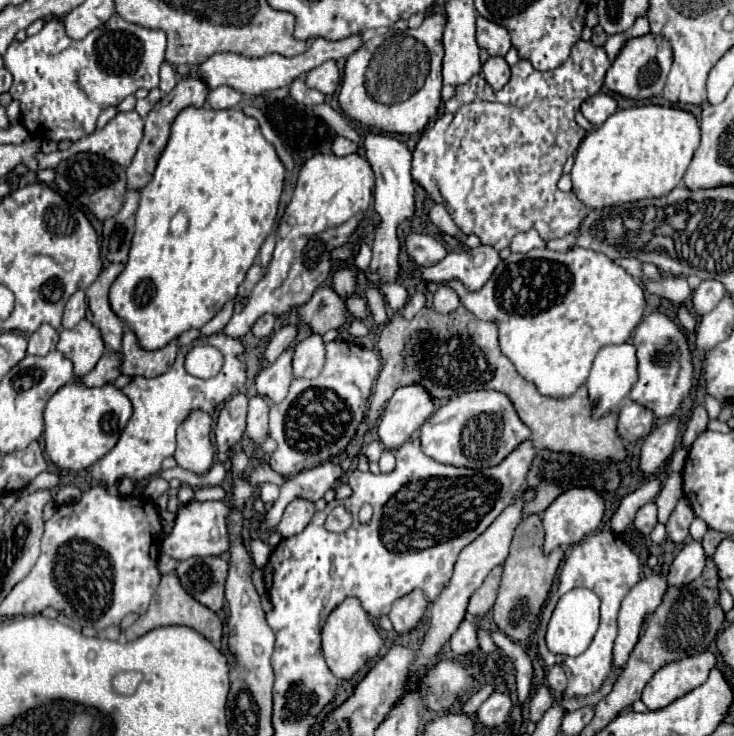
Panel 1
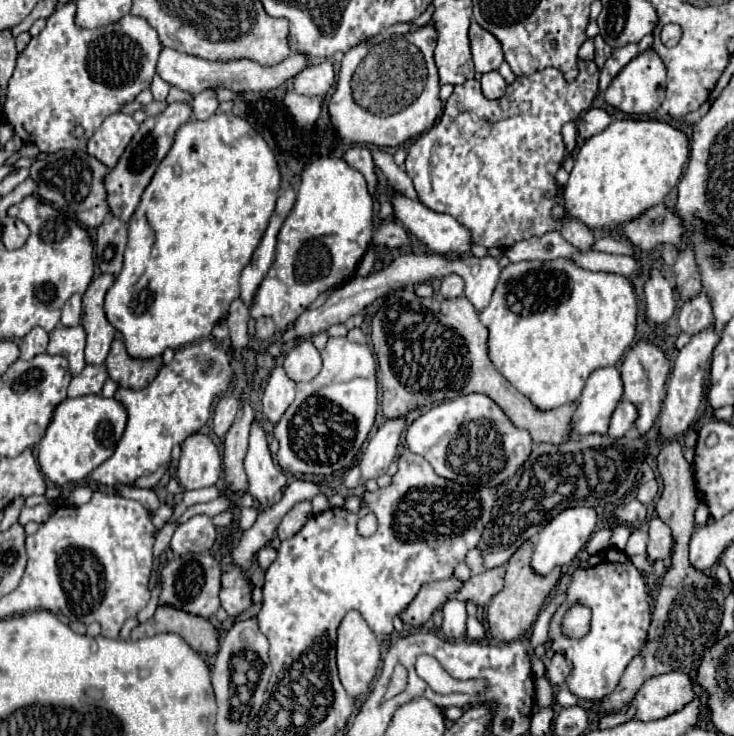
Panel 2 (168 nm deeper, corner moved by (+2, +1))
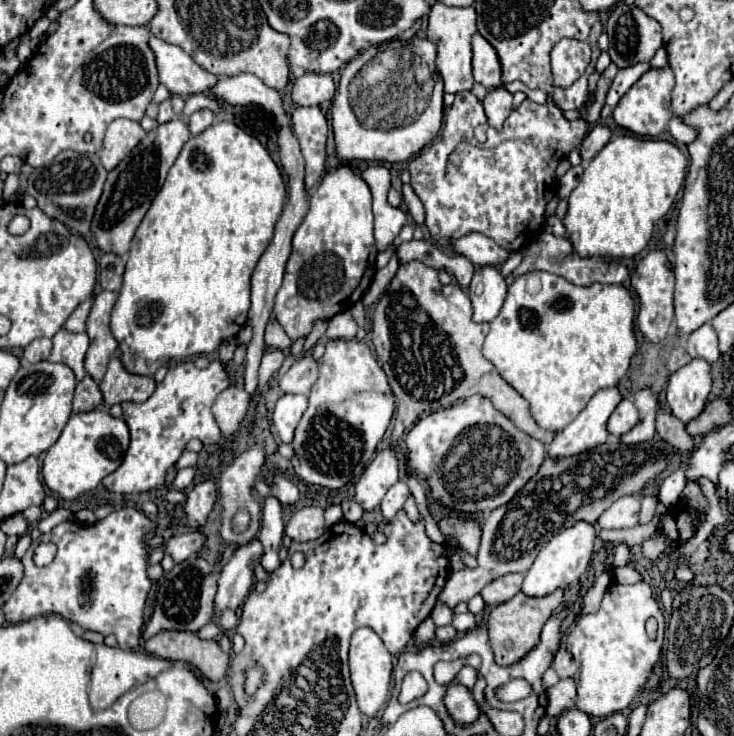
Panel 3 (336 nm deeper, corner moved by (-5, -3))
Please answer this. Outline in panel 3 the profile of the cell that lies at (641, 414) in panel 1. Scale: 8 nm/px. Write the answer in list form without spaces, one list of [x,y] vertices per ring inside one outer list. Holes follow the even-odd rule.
[[[624,399],[616,411],[610,415],[610,421],[608,421],[608,431],[616,437],[622,437],[626,435],[634,425],[638,423],[638,409],[634,407],[632,401]]]

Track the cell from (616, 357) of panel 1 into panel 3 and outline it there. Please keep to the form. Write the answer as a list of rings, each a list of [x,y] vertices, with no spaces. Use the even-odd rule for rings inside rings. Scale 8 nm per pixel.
[[[606,387],[602,391],[596,391],[594,397],[588,401],[586,409],[554,437],[554,441],[548,447],[550,457],[556,459],[556,457],[578,455],[586,449],[606,443],[608,439],[606,423],[620,401],[622,393],[618,387]]]

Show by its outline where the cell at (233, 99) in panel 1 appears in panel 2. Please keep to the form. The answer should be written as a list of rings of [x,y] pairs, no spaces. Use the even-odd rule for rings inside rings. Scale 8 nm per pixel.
[[[205,89],[205,91],[201,91],[199,95],[195,95],[195,99],[193,99],[193,103],[191,103],[191,109],[193,109],[195,119],[203,121],[203,119],[211,117],[211,115],[217,111],[217,105],[219,105],[219,103],[217,103],[215,93],[213,93],[211,89]]]

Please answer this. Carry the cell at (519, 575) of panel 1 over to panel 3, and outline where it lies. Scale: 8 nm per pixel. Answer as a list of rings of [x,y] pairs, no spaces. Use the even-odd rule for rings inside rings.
[[[562,589],[546,595],[546,597],[528,597],[516,593],[510,601],[498,605],[492,609],[488,617],[488,635],[490,635],[490,645],[494,649],[494,657],[498,665],[510,665],[522,659],[540,639],[540,629],[542,625],[550,619],[554,609],[562,603]]]

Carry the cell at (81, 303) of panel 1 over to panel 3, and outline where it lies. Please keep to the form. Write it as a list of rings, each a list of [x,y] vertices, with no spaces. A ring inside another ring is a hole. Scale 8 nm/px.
[[[90,299],[82,301],[82,303],[74,309],[74,313],[68,317],[66,329],[72,331],[72,333],[82,333],[82,331],[86,331],[86,319],[88,319],[90,307],[92,307],[92,301],[90,301]]]

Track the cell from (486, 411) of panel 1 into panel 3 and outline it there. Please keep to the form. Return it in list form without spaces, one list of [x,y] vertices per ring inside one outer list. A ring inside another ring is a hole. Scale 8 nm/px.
[[[472,395],[458,405],[420,419],[406,435],[406,445],[410,457],[408,469],[412,475],[428,483],[432,501],[462,513],[484,513],[506,505],[526,485],[526,481],[536,475],[544,461],[544,443],[530,439],[530,435],[520,431],[506,415],[496,411],[490,399],[480,395]]]

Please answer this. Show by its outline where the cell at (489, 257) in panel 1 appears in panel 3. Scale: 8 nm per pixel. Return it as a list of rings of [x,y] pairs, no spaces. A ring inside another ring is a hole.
[[[480,267],[470,283],[470,299],[474,305],[474,321],[490,323],[498,313],[506,297],[506,281],[500,269]]]

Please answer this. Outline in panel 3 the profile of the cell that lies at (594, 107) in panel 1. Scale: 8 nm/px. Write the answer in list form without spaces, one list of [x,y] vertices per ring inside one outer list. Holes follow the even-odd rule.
[[[602,121],[594,123],[592,129],[588,131],[586,139],[582,141],[582,147],[580,147],[580,155],[582,155],[582,159],[584,159],[584,161],[592,159],[592,157],[594,157],[594,155],[596,155],[596,153],[610,141],[610,137],[612,137],[612,133],[610,133],[610,129],[608,129]]]

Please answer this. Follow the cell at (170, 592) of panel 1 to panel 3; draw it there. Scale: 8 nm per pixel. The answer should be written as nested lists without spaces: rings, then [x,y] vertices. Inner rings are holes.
[[[160,631],[146,641],[146,651],[158,657],[186,661],[212,681],[220,681],[230,663],[230,655],[214,639],[200,639],[194,631]]]

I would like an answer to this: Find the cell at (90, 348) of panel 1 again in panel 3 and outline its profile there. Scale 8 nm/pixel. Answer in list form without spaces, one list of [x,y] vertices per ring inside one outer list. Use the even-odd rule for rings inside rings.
[[[64,327],[52,337],[54,349],[50,353],[50,361],[54,363],[66,363],[78,381],[84,379],[86,369],[84,369],[84,355],[88,351],[90,339],[86,333],[70,333]]]

